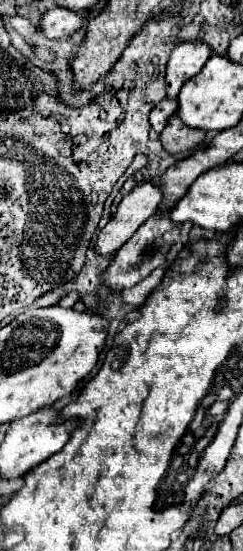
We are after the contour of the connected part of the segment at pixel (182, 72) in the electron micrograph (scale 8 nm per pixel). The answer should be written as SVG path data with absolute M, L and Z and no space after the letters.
M189 40L181 42L173 48L167 68L165 68L165 82L167 82L167 98L177 98L181 86L193 78L209 60L211 46L207 46L201 40Z

